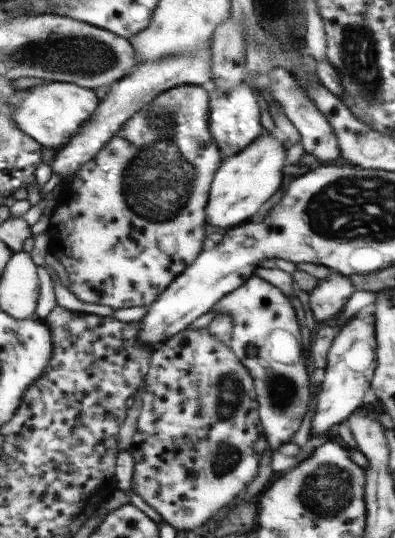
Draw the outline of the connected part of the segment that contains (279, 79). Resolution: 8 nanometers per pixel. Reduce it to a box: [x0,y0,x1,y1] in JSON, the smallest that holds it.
[270,67,343,164]

